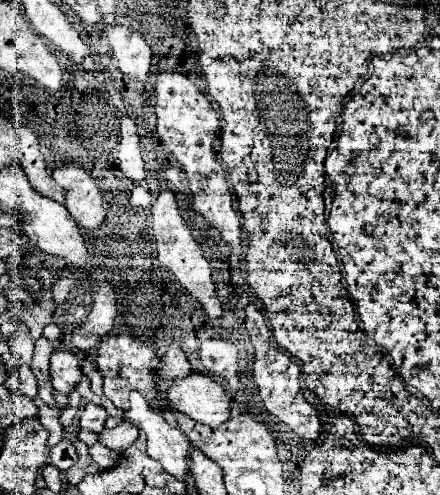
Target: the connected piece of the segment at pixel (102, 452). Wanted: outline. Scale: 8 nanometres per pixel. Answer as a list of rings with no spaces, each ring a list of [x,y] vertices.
[[[100,443],[90,447],[90,457],[100,467],[100,471],[110,471],[118,461],[118,453],[114,453],[112,449],[108,449],[108,447],[100,445]]]

